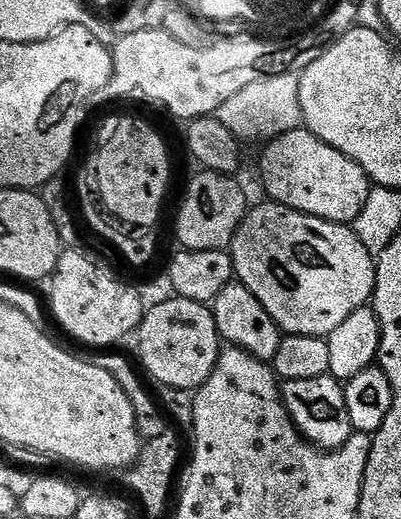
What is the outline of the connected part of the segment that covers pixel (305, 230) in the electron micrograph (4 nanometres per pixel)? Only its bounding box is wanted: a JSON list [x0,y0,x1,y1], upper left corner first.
[231,203,377,338]

